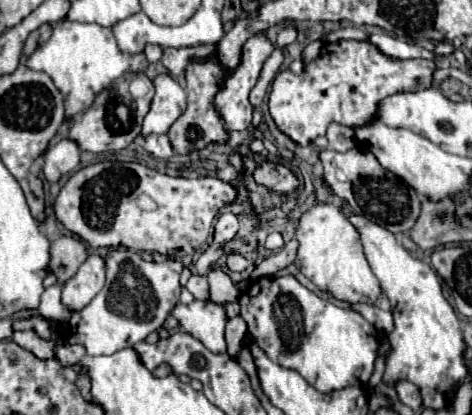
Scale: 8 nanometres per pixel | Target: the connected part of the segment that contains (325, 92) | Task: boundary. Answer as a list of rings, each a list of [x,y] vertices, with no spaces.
[[[340,40],[326,42],[320,56],[314,58],[300,76],[290,70],[278,72],[270,92],[270,114],[278,128],[300,146],[306,146],[326,134],[330,122],[348,128],[364,126],[376,120],[378,104],[398,92],[416,92],[432,86],[436,64],[432,60],[396,60],[382,54],[372,42]]]

